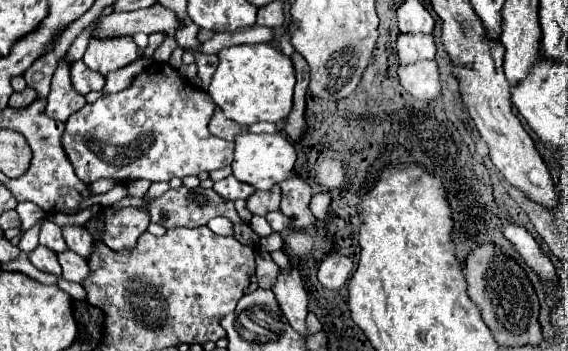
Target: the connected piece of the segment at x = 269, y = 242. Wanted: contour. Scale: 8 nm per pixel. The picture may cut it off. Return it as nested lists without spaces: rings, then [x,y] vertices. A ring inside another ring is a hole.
[[[267,236],[260,238],[259,249],[271,253],[273,251],[281,250],[283,248],[283,238],[281,236]]]

